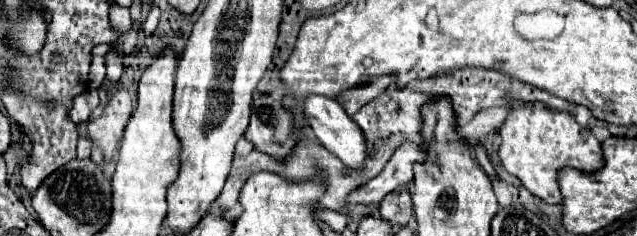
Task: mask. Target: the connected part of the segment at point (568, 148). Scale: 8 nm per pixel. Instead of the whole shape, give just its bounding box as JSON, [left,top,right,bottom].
[499,102,605,204]

